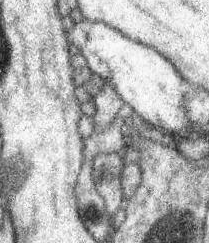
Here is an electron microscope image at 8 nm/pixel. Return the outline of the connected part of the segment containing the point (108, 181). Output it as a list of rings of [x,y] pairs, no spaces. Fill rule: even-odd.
[[[122,152],[98,154],[93,157],[91,174],[98,195],[103,199],[105,214],[112,218],[119,209],[123,195],[119,175],[124,161]]]

